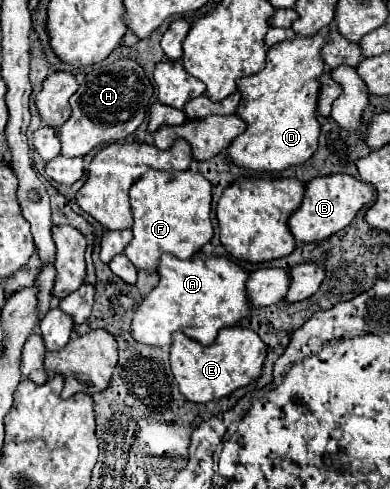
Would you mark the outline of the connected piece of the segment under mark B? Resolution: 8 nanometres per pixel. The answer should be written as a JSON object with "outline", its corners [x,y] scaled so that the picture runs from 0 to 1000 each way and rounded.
{"outline":[[[844,356],[823,364],[803,364],[782,380],[782,401],[762,434],[741,446],[741,470],[756,483],[756,491],[772,495],[823,495],[859,474],[890,466],[910,438],[946,417],[956,405],[956,389],[941,372],[926,372],[895,356]]]}

